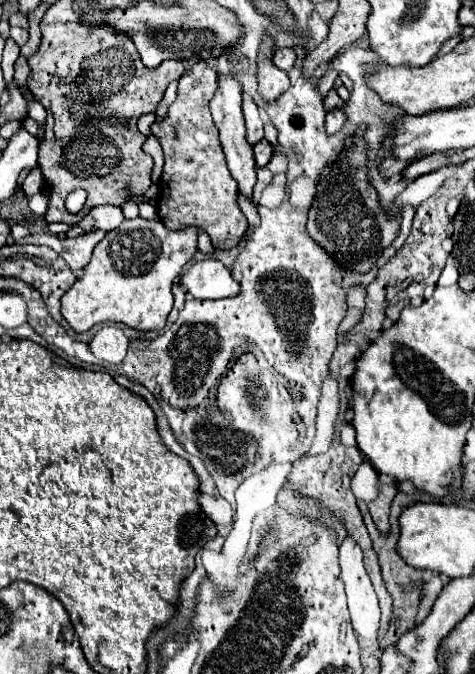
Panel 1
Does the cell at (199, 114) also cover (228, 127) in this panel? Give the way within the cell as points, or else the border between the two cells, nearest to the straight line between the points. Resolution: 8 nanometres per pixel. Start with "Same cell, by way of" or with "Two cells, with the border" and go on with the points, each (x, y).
Two cells, with the border (218, 73), (216, 90), (211, 98), (209, 108), (219, 131), (221, 146), (229, 172), (233, 175), (236, 183), (238, 183), (239, 196)

